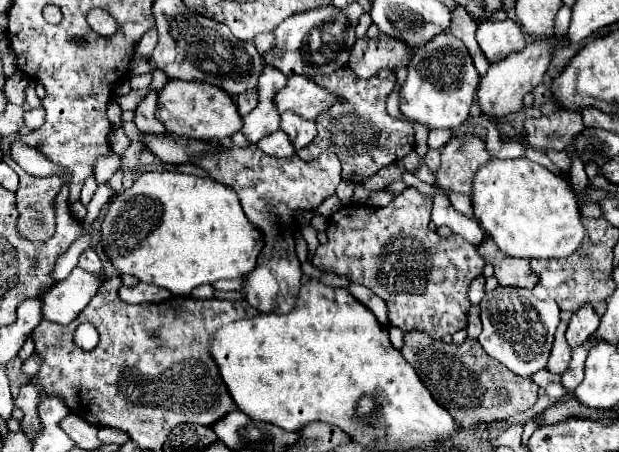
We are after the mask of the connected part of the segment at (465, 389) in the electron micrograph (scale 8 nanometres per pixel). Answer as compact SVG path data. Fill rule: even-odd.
M420 330L404 332L402 356L412 364L422 384L430 390L432 398L456 418L460 426L476 426L482 422L508 420L514 414L530 410L538 398L538 384L532 378L522 378L506 366L490 358L478 340L466 338L464 344L446 344L434 340Z

